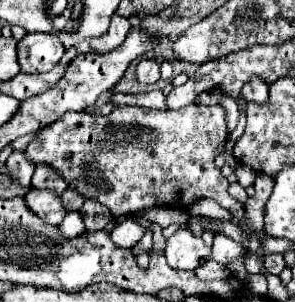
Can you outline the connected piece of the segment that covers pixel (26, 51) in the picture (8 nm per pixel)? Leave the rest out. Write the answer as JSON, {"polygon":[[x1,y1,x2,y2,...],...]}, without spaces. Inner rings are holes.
{"polygon":[[26,33,18,41,18,63,22,73,46,73,60,57,64,47,58,45,58,37,48,33]]}

